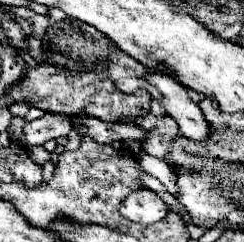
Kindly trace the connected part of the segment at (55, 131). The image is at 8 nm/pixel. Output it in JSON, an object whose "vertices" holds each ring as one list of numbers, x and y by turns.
{"vertices":[[45,113,43,117,25,123,23,135,25,143,29,145,43,145,49,139,59,139,69,135,71,131,71,119,65,115]]}

